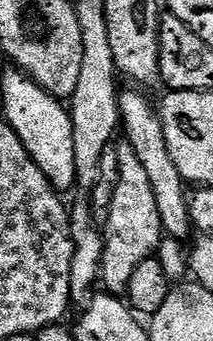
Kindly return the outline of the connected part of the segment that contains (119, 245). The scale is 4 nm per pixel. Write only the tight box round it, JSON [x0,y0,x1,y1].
[99,140,165,296]

